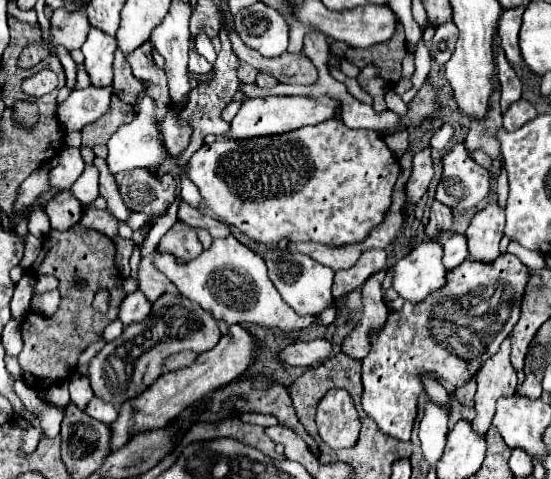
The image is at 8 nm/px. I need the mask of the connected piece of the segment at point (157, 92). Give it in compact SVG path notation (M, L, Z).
M144 42L142 48L134 50L134 54L128 54L126 60L128 60L128 64L132 66L134 76L136 76L140 82L144 82L146 94L148 94L152 100L158 102L158 108L156 108L156 112L154 112L154 116L156 116L154 120L156 120L156 128L158 128L158 140L160 140L160 144L164 146L164 136L162 136L162 132L160 132L160 122L162 122L162 118L164 118L164 114L166 114L164 110L166 110L166 106L168 106L168 98L170 98L170 96L168 96L168 90L166 90L166 76L162 74L162 68L158 68L158 66L154 64L150 50L152 50L150 42Z

